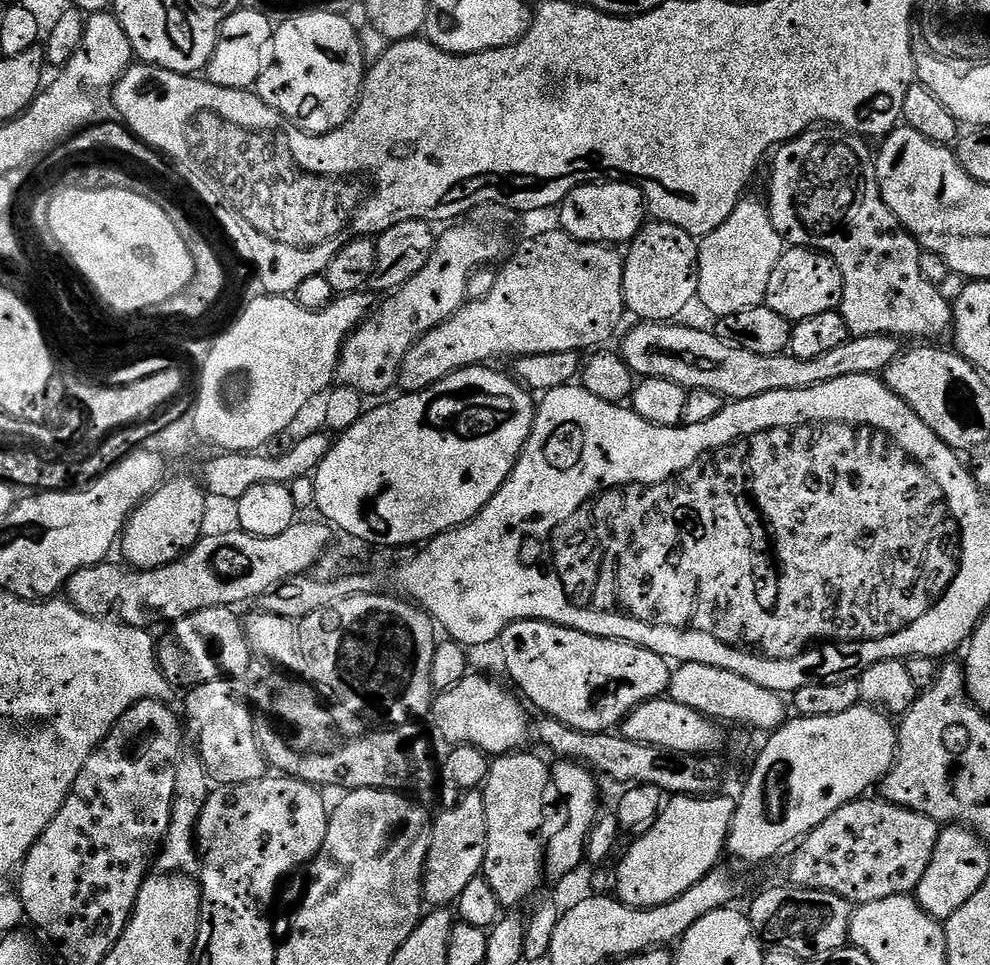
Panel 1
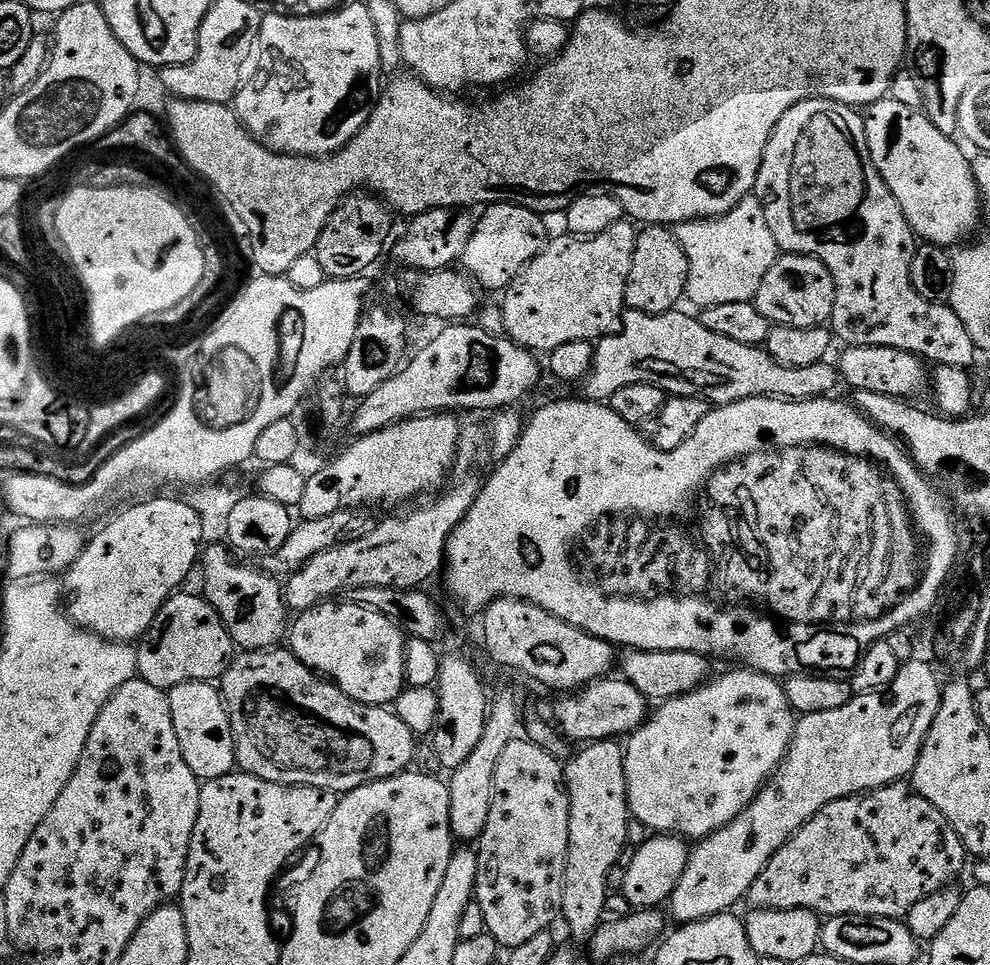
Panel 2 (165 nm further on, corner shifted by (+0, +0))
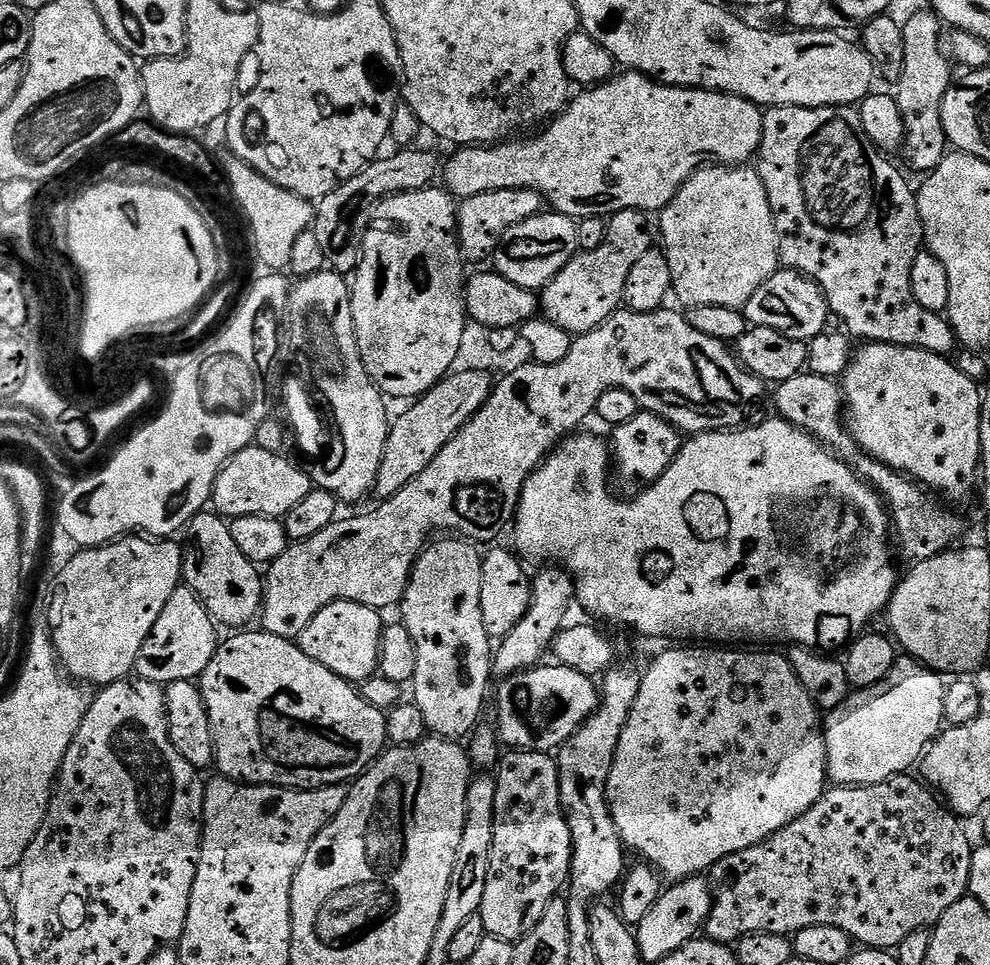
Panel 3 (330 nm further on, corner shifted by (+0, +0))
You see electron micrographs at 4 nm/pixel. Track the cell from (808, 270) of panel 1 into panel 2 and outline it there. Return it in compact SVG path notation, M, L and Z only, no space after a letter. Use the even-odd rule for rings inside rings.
M791 254L781 255L770 266L770 274L762 278L762 286L758 286L758 294L755 298L755 306L764 317L774 326L798 326L799 328L818 328L827 325L832 319L834 302L836 301L836 287L830 270L820 260L813 256L793 256Z

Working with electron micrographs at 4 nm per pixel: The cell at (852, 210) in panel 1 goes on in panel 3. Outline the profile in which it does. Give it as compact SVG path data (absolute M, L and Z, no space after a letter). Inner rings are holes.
M841 106L839 108L770 108L764 112L764 129L762 130L762 142L760 143L760 151L758 159L755 161L754 167L760 173L762 178L762 186L766 186L766 198L770 202L770 210L772 211L772 225L776 231L776 241L778 242L778 250L780 251L780 263L785 269L801 272L802 275L808 276L813 282L819 286L824 292L824 297L828 299L828 306L833 317L836 316L845 324L849 337L855 338L860 342L871 342L873 344L893 344L894 346L902 346L903 348L921 348L927 352L933 352L939 356L951 357L957 351L956 335L954 330L948 324L947 319L941 313L926 310L926 306L918 306L918 298L914 298L914 290L910 290L910 270L914 270L914 258L918 258L918 254L925 247L924 243L924 227L920 221L920 211L918 210L918 202L916 201L916 192L914 188L908 185L908 180L891 164L889 157L876 147L874 141L866 134L866 130L860 121L859 111L852 106Z

